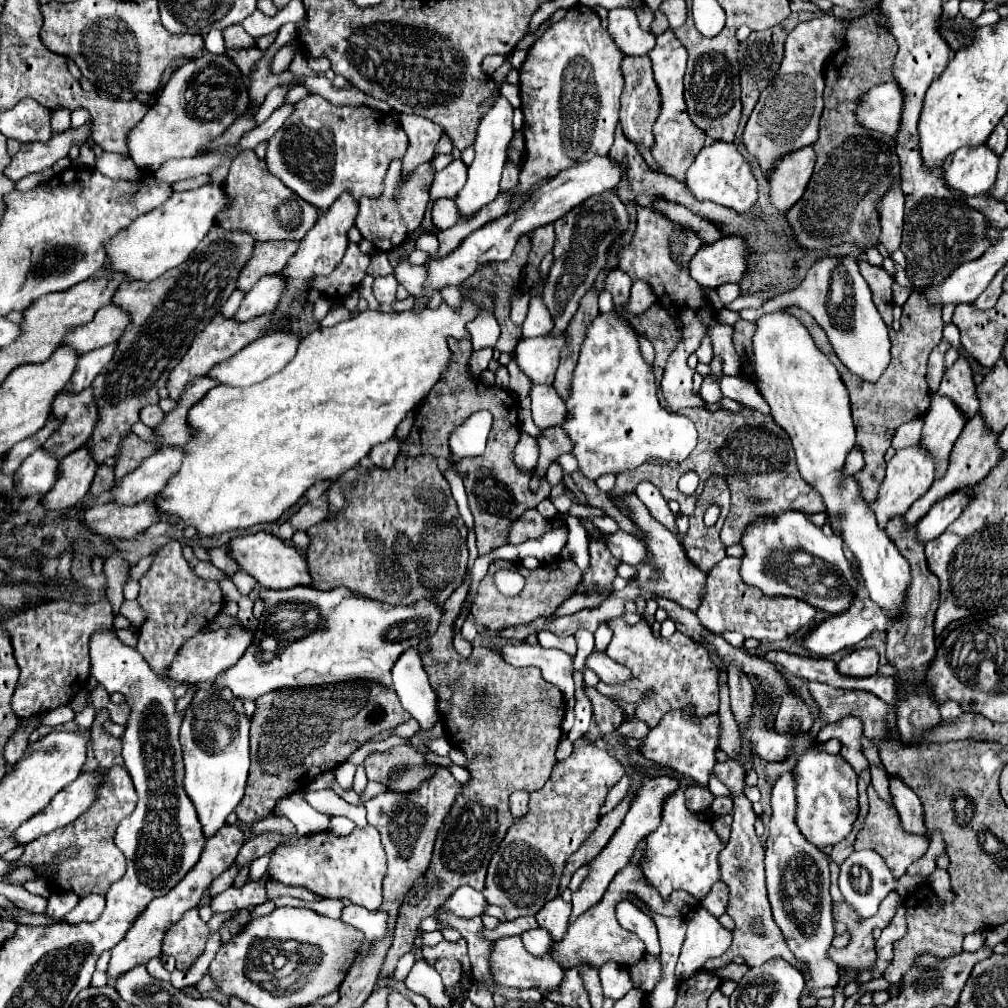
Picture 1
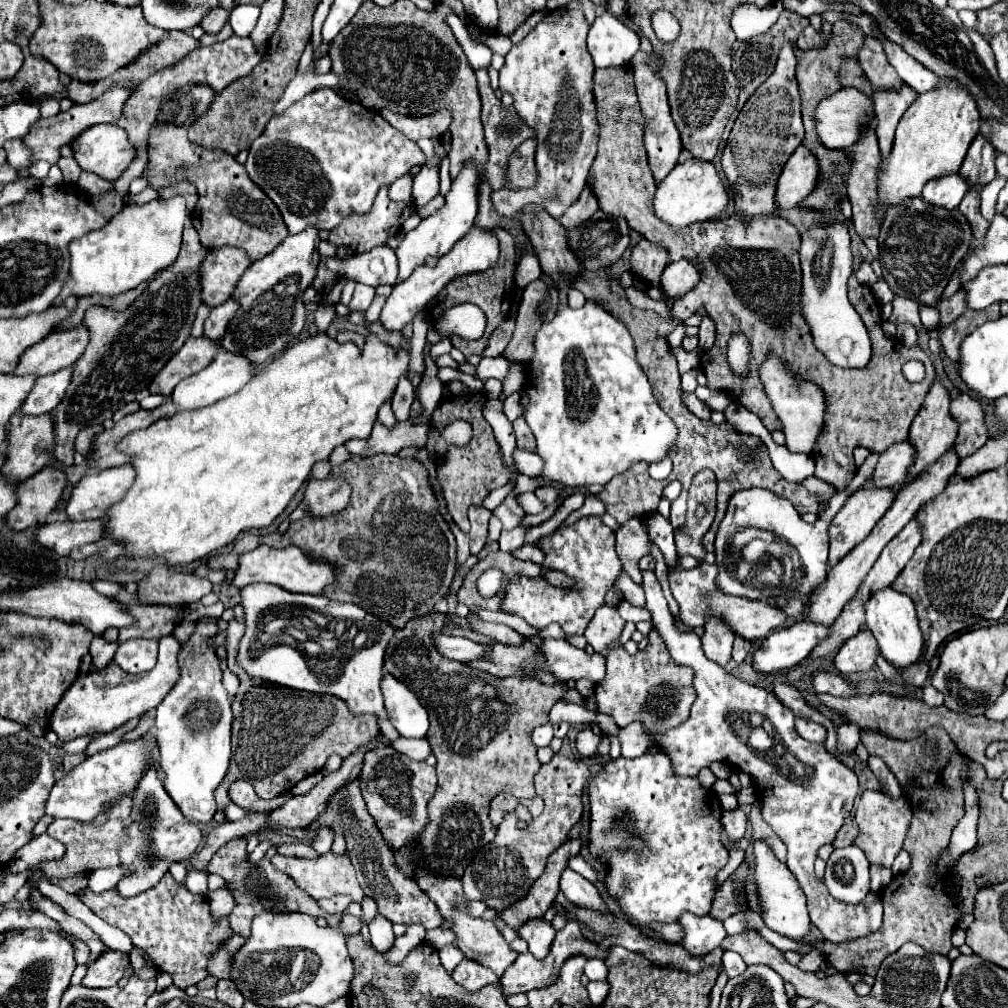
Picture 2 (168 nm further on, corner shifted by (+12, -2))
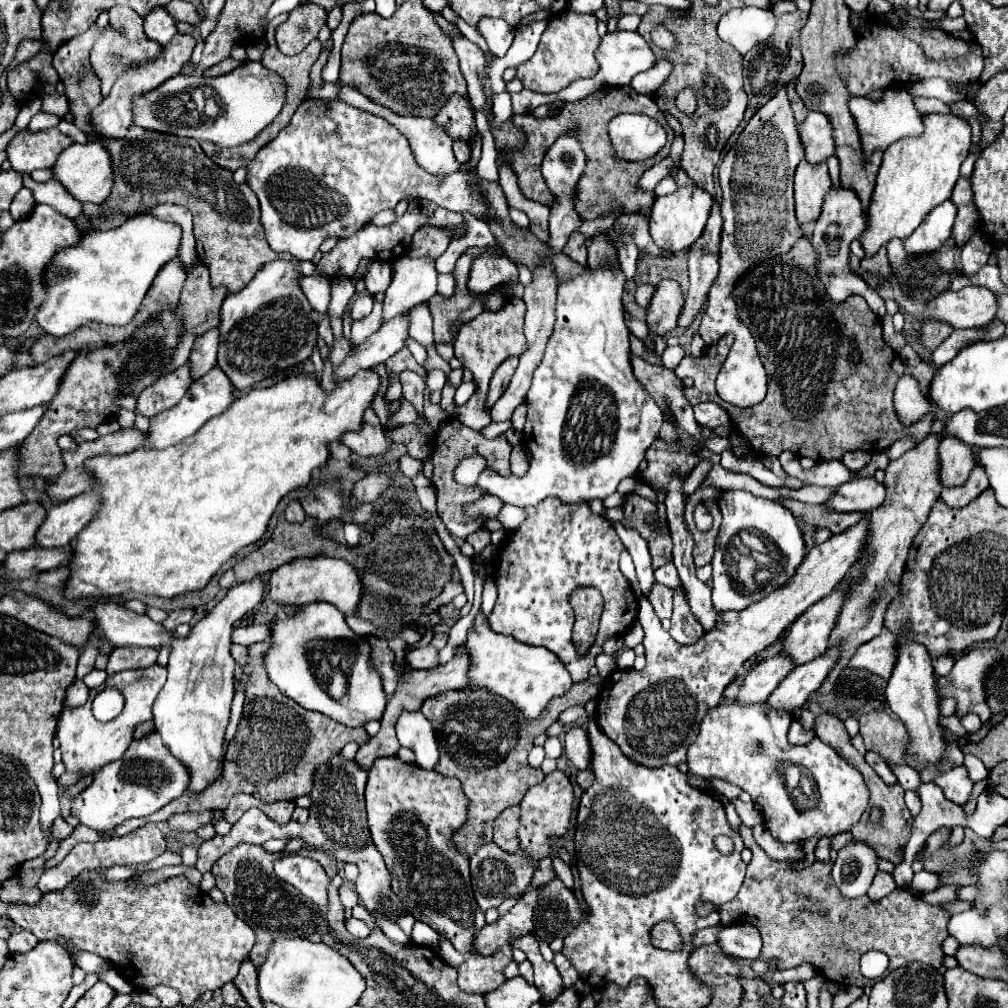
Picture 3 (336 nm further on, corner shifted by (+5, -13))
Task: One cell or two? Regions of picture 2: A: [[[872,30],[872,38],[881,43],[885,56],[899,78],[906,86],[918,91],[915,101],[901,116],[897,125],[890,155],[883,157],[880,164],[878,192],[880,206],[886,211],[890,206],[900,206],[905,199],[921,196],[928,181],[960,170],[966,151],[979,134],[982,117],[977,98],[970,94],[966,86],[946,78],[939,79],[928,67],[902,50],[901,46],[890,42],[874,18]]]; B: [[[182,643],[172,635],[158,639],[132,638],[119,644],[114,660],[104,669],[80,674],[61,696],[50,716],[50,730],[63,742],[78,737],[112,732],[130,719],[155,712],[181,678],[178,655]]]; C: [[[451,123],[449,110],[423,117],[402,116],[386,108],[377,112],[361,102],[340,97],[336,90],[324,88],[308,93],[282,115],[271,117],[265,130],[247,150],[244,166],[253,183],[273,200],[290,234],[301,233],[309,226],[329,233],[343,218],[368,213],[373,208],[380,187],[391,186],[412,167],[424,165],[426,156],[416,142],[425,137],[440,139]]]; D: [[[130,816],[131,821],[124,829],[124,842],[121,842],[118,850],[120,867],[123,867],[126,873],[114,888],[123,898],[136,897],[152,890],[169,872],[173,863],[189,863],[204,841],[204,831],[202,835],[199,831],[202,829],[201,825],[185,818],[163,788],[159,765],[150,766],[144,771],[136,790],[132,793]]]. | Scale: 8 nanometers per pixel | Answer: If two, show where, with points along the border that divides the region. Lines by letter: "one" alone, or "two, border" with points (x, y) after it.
A: two, border (939, 79), (938, 84), (933, 89), (918, 94)
B: two, border (160, 638), (156, 663), (149, 670), (130, 673), (124, 671), (114, 660)
C: two, border (377, 112), (396, 128), (415, 142)
D: one

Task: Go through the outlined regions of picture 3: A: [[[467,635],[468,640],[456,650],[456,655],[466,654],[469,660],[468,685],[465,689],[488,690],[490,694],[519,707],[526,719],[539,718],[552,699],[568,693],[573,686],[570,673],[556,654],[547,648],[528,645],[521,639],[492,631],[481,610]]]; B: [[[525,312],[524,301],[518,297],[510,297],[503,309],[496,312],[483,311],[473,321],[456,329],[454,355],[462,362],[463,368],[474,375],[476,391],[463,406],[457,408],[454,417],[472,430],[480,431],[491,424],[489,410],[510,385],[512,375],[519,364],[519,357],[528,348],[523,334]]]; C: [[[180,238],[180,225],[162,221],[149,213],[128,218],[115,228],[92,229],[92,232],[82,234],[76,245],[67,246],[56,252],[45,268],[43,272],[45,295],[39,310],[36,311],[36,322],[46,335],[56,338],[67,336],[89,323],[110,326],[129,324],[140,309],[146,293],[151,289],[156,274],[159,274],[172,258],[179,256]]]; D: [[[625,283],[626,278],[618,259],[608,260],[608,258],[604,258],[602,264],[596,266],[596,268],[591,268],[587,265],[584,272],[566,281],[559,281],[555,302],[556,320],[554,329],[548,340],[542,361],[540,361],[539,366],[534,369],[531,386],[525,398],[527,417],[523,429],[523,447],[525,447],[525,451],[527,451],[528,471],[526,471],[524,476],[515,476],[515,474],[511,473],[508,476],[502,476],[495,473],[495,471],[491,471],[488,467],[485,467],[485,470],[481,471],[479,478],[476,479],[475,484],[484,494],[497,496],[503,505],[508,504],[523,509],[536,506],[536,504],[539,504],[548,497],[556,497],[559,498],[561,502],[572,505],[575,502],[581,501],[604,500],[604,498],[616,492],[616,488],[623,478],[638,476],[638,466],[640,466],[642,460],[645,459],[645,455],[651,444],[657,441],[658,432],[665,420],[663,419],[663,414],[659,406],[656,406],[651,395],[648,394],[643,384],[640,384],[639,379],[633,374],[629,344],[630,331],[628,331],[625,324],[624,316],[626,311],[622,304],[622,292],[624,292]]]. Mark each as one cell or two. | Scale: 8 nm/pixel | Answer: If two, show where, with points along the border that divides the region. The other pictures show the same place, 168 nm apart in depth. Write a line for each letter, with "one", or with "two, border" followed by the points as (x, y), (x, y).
A: one
B: two, border (518, 357), (508, 357), (493, 372), (482, 404), (488, 410)
C: one
D: one

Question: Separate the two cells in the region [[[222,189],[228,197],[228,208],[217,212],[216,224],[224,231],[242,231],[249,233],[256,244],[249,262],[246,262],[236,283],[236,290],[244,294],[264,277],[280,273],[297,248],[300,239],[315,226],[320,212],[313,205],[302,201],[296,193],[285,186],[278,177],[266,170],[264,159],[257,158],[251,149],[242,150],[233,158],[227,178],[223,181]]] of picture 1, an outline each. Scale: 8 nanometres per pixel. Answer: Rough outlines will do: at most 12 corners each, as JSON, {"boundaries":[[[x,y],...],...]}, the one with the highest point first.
{"boundaries":[[[251,149],[233,158],[224,231],[297,241],[320,212]],[[297,241],[256,242],[236,283],[244,294],[280,273]]]}

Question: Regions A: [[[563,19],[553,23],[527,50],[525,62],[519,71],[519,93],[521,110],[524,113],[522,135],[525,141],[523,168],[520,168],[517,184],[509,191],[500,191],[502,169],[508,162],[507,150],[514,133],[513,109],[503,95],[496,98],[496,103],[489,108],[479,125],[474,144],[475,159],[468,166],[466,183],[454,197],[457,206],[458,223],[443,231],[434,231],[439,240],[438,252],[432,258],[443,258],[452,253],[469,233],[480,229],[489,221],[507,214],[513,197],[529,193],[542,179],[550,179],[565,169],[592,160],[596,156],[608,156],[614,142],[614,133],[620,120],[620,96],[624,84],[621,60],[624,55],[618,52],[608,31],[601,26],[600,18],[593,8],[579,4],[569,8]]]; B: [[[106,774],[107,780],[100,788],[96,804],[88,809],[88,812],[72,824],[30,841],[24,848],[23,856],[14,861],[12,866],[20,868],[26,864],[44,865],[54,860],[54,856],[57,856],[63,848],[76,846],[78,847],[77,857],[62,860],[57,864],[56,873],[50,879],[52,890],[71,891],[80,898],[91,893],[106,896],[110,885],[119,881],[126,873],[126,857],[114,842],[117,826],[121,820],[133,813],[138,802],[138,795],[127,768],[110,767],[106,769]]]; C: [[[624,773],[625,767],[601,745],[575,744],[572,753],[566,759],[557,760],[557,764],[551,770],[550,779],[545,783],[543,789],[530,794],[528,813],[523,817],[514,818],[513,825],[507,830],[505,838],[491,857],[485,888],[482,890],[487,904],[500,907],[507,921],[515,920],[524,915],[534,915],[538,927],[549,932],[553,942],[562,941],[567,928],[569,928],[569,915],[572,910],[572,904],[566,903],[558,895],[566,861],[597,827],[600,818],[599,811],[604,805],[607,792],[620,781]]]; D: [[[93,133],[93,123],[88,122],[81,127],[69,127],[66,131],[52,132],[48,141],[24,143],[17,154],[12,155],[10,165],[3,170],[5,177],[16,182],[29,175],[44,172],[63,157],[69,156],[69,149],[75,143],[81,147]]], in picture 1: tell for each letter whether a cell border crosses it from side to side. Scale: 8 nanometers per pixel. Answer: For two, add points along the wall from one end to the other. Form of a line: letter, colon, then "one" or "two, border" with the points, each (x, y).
A: two, border (500, 191), (491, 202), (488, 202), (470, 219), (458, 220)
B: one
C: two, border (558, 895), (549, 900), (534, 915)
D: one

